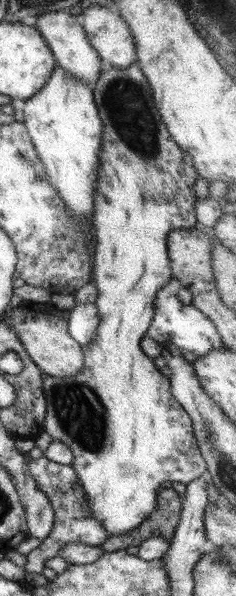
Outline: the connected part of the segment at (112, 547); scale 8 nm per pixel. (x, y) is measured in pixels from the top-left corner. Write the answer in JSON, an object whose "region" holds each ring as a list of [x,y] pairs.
{"region":[[[161,488],[155,500],[156,506],[144,522],[127,533],[109,536],[100,545],[101,549],[104,552],[126,550],[152,535],[163,536],[170,543],[179,520],[180,497],[173,488]]]}

